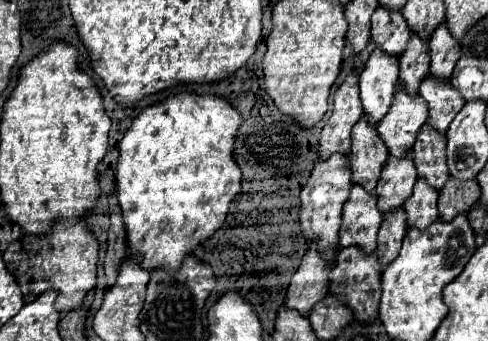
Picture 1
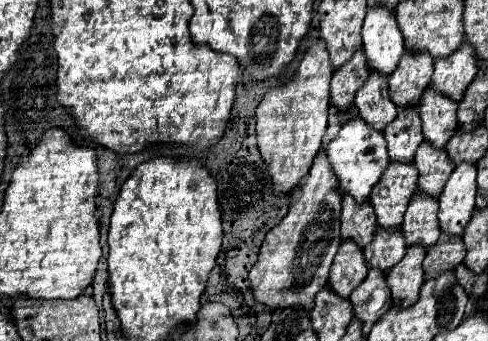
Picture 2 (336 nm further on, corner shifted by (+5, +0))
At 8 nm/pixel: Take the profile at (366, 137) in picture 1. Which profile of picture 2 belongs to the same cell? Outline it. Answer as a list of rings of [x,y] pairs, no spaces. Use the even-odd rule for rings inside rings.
[[[351,197],[343,199],[343,213],[341,213],[341,237],[343,241],[351,239],[363,249],[369,245],[377,229],[377,219],[373,213],[371,203],[367,205],[355,205]]]

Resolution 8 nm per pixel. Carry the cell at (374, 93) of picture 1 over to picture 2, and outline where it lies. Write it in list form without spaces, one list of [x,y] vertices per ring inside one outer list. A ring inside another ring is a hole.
[[[353,119],[341,127],[337,137],[327,145],[327,159],[331,165],[331,171],[337,177],[337,191],[341,195],[351,195],[357,203],[369,201],[371,189],[379,183],[383,171],[389,165],[387,155],[387,143],[383,133],[375,133],[363,125],[363,121]]]

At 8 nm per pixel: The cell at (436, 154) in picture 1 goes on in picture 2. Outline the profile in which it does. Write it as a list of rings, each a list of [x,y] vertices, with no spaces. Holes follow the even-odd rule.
[[[421,191],[415,193],[413,201],[407,207],[405,221],[403,221],[403,235],[405,235],[405,245],[421,245],[425,249],[433,247],[435,241],[441,235],[439,229],[439,219],[437,219],[437,199],[431,199],[423,195]]]

